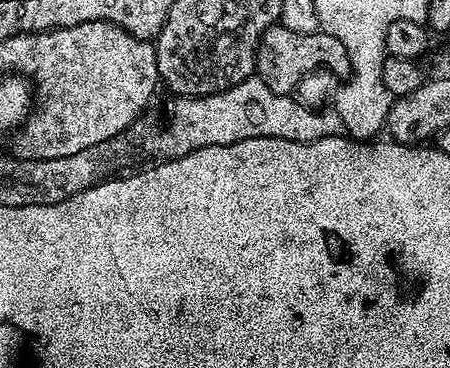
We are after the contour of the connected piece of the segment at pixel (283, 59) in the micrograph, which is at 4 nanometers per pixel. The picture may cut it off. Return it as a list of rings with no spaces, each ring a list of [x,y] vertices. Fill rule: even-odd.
[[[280,23],[264,31],[262,42],[258,44],[256,73],[272,92],[293,94],[298,88],[300,79],[304,79],[304,75],[317,69],[330,69],[339,79],[349,78],[351,71],[348,51],[344,43],[340,43],[340,39],[321,31],[317,33],[288,31],[288,27]]]

